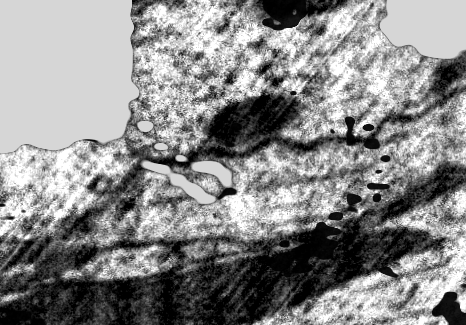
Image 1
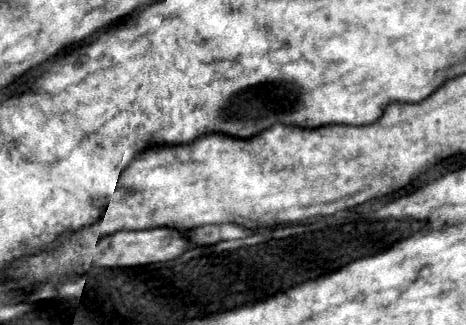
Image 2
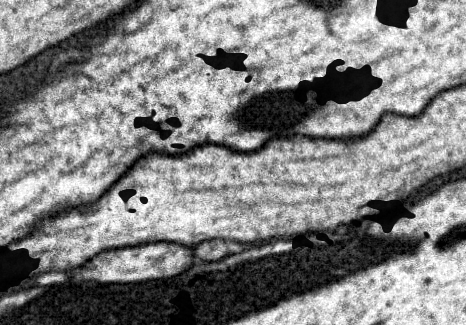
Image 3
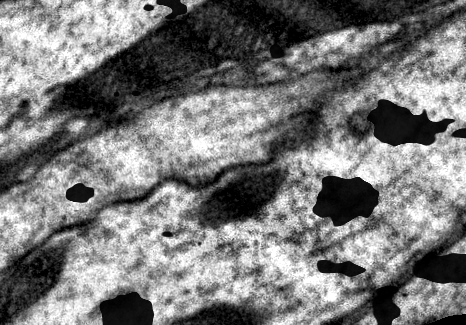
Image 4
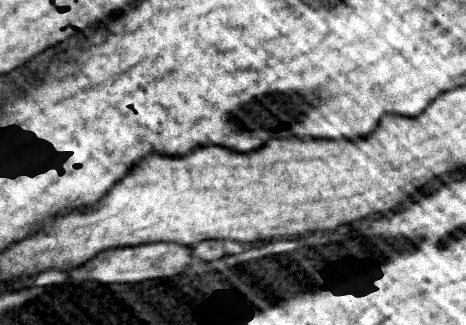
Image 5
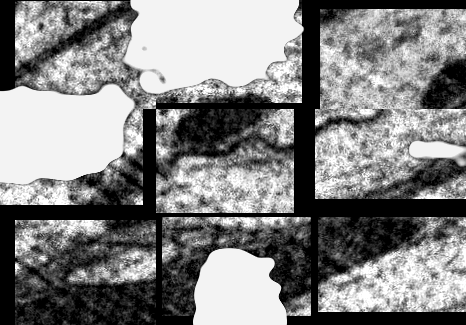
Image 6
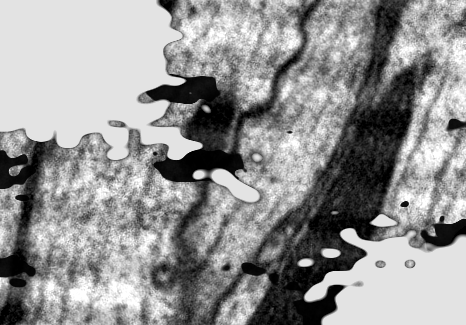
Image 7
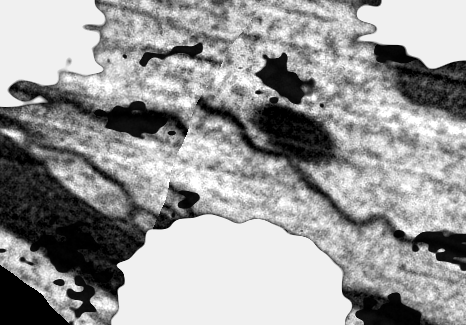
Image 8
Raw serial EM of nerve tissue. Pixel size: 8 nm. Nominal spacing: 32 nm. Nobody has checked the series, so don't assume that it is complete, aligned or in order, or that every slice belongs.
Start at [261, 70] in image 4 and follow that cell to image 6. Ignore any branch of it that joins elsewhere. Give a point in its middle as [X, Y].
[197, 239]

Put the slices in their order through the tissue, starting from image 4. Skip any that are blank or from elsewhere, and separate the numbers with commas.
4, 6, 7, 1, 2, 8, 5, 3

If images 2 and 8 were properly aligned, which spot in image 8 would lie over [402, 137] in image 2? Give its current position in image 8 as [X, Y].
[366, 253]

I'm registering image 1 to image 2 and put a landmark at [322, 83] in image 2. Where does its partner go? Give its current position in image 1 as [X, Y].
[318, 98]

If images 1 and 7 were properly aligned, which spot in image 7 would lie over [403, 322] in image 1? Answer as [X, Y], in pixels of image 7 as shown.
[465, 139]

